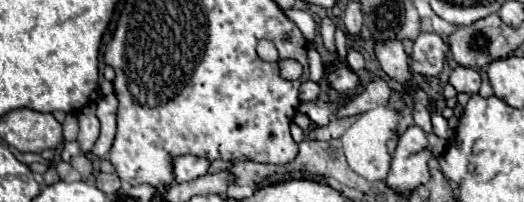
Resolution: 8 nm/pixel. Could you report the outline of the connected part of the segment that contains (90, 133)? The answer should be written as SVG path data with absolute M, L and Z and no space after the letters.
M89 102L81 112L79 112L79 136L77 142L81 146L83 154L89 154L97 136L99 136L99 120L95 116L95 104Z

